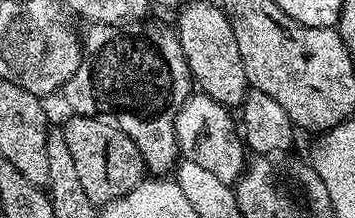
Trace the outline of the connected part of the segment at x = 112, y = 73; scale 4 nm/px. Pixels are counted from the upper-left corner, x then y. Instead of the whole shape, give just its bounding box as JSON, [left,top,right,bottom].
[64,24,192,175]

